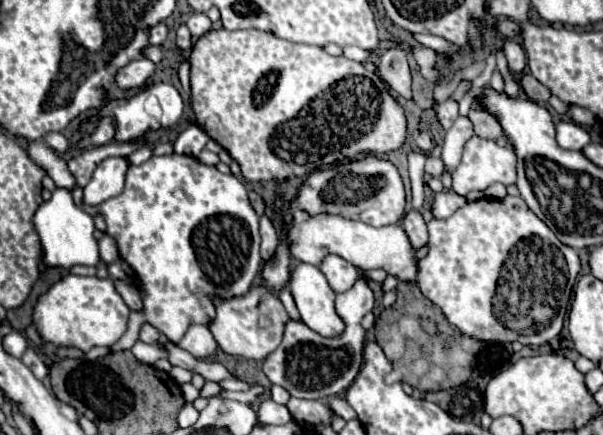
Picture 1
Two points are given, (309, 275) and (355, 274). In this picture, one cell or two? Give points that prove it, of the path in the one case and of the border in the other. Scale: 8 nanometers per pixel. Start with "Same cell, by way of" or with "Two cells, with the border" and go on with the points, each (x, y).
Two cells, with the border (319, 266), (319, 269), (325, 274), (331, 289), (336, 294)

